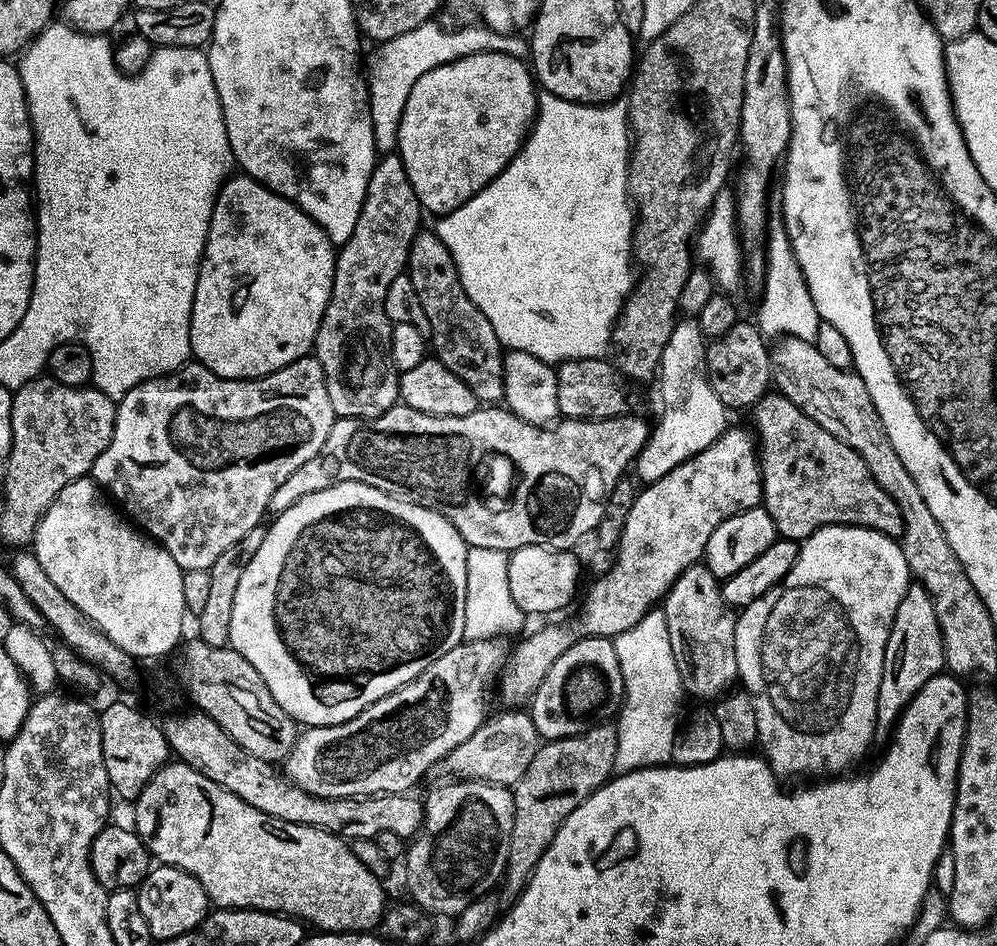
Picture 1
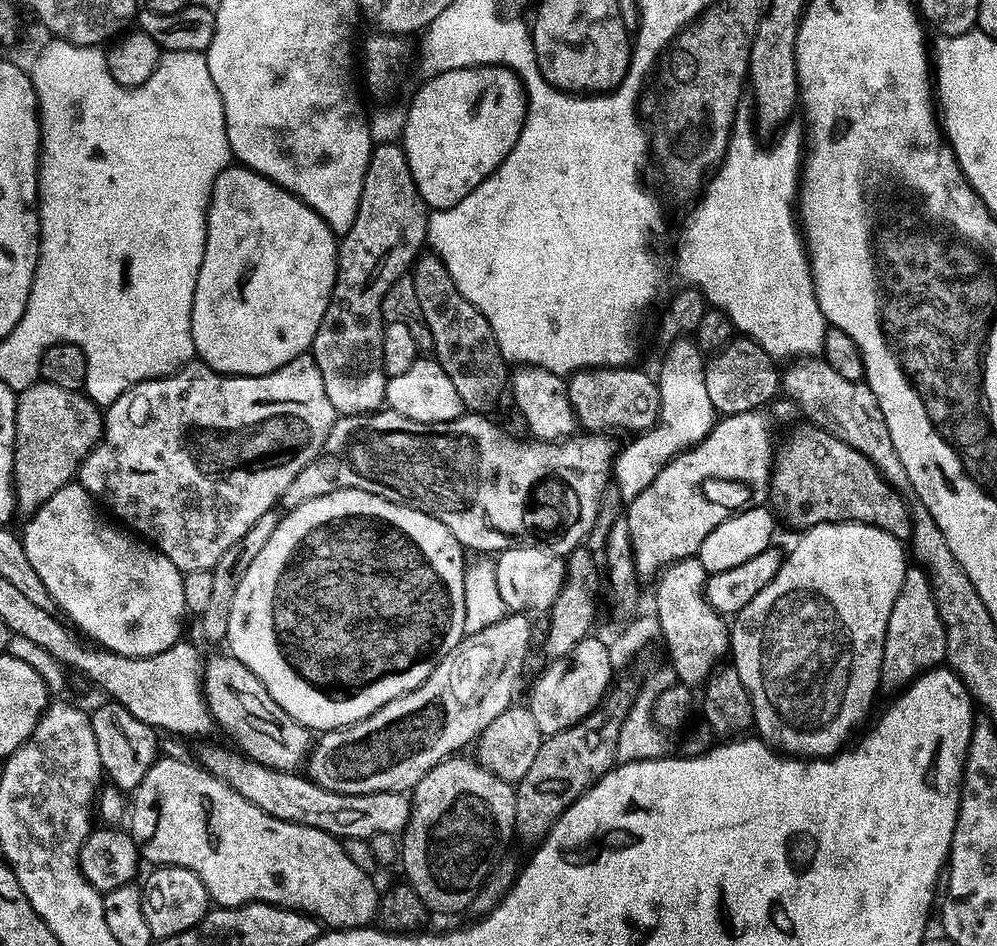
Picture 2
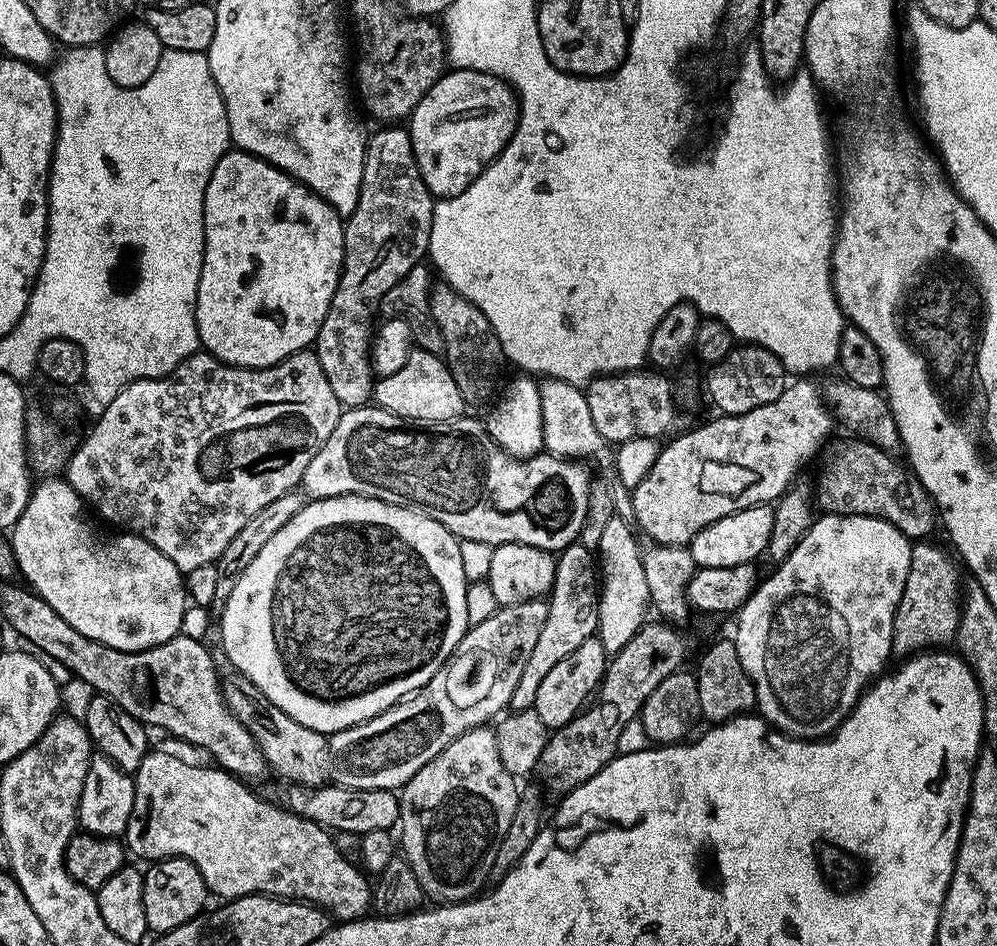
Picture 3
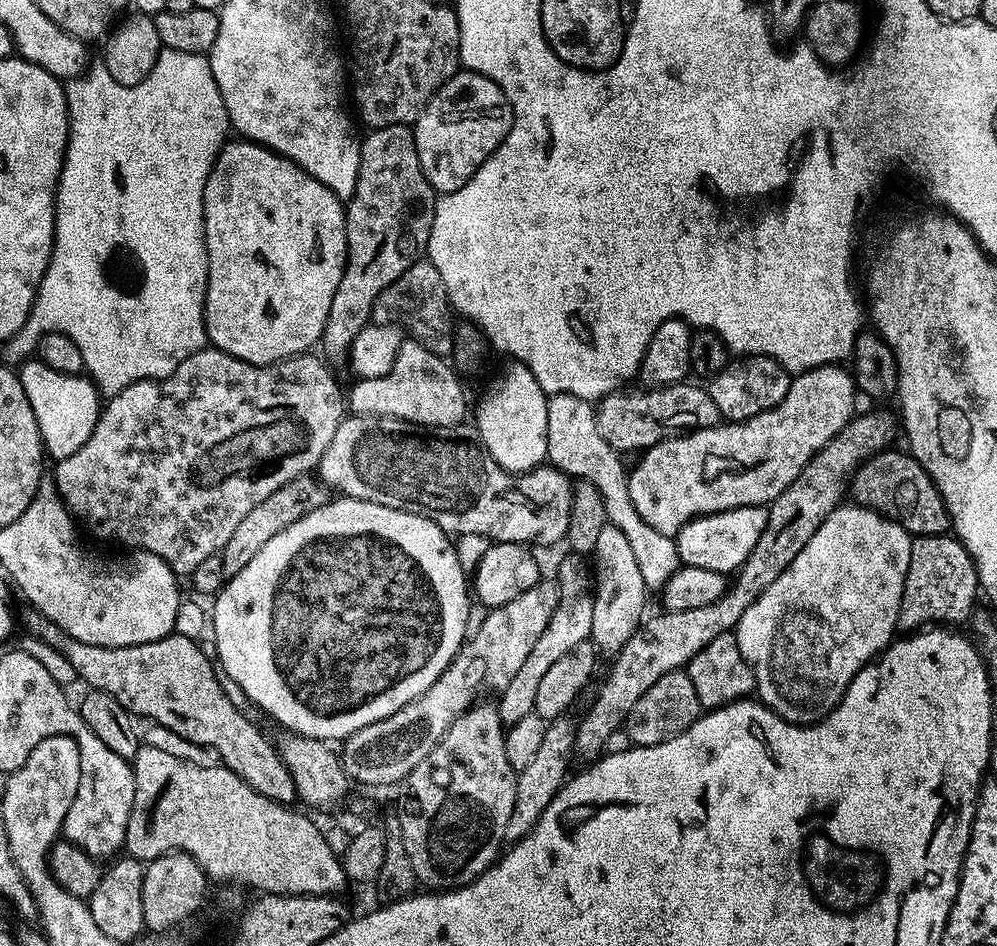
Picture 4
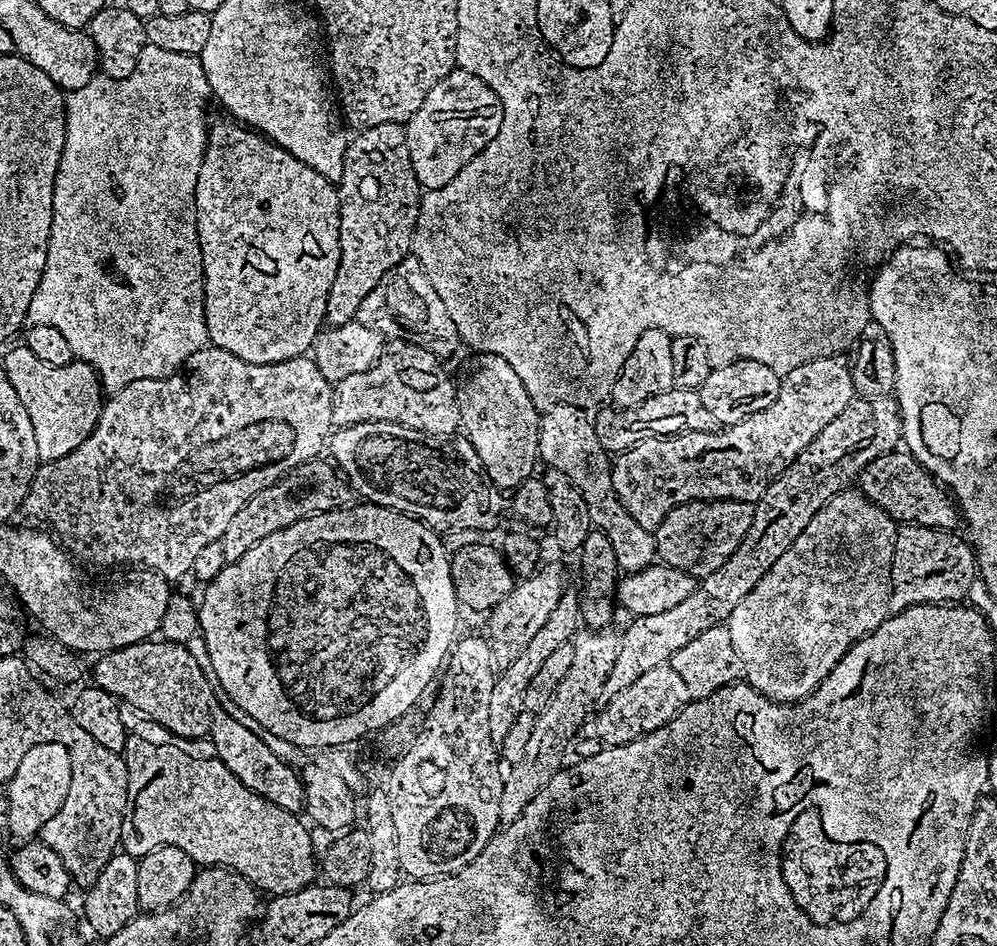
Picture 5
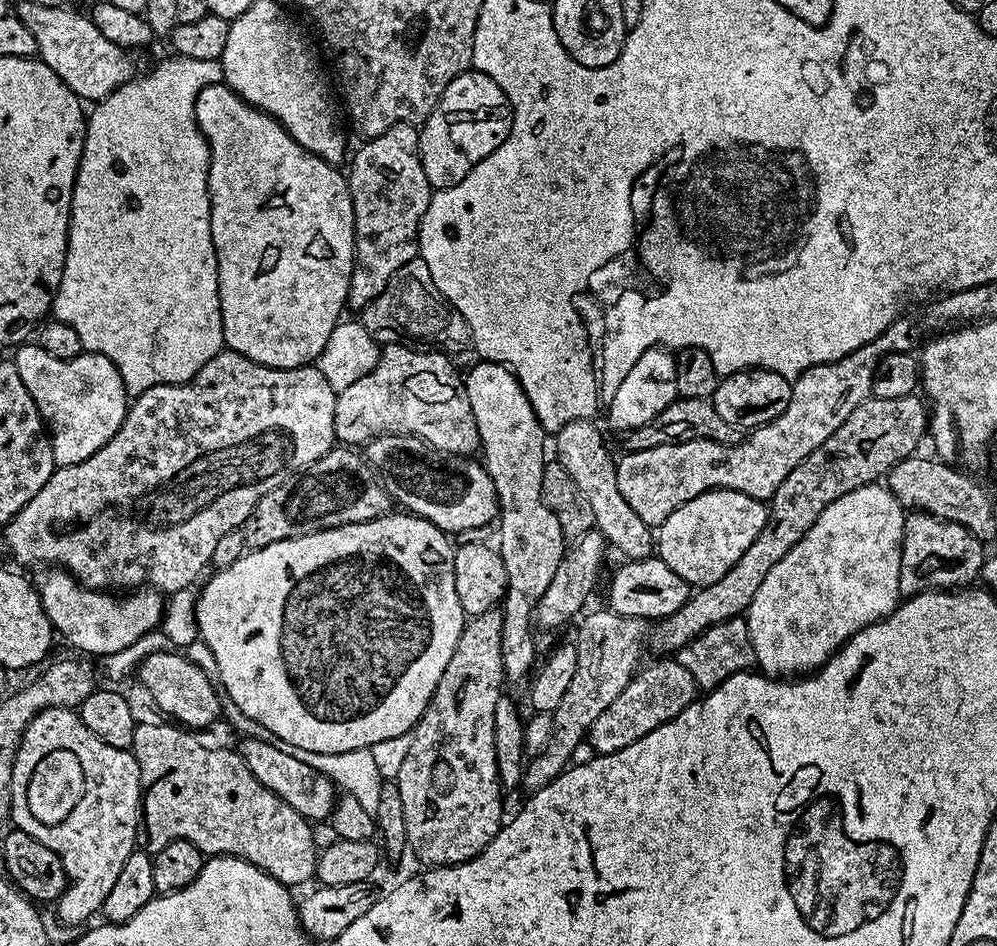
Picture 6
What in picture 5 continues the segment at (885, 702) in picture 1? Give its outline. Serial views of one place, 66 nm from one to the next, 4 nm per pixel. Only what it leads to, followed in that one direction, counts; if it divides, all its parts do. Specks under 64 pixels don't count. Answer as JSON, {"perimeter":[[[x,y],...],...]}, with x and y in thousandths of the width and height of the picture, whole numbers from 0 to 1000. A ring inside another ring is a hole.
{"perimeter":[[[916,554],[914,556],[908,557],[906,561],[902,563],[901,567],[901,604],[897,609],[897,626],[900,631],[903,630],[908,635],[906,636],[908,640],[914,641],[916,638],[950,638],[952,641],[958,640],[960,636],[966,635],[963,634],[967,629],[970,628],[971,625],[974,624],[975,621],[978,619],[979,613],[981,617],[981,584],[978,578],[974,574],[971,575],[966,571],[965,568],[962,567],[962,561],[952,560],[949,558],[930,558],[929,556],[921,556],[920,554]]]}

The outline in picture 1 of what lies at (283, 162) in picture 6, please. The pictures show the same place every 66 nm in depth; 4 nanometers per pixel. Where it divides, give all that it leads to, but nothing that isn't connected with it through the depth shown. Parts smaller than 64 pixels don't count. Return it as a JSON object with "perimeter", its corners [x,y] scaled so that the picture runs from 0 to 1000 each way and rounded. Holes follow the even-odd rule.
{"perimeter":[[[234,184],[230,186],[221,198],[221,204],[215,214],[205,271],[201,274],[201,289],[195,307],[195,323],[191,336],[193,376],[200,385],[207,387],[212,393],[228,402],[259,402],[262,397],[269,397],[272,393],[283,391],[287,387],[291,387],[291,383],[310,375],[317,363],[317,354],[333,310],[337,267],[338,263],[323,243],[323,239],[319,239],[319,235],[310,230],[298,216],[291,214],[285,207],[280,207],[278,203],[271,201],[266,195],[261,195],[251,185]]]}

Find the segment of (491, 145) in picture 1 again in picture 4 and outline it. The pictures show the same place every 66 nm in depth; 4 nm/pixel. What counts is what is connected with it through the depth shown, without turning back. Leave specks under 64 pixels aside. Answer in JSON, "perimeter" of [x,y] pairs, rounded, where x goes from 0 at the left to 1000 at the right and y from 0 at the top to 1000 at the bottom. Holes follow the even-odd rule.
{"perimeter":[[[468,74],[451,81],[415,129],[419,171],[434,204],[448,205],[467,197],[506,149],[514,129],[510,105],[494,85]]]}

